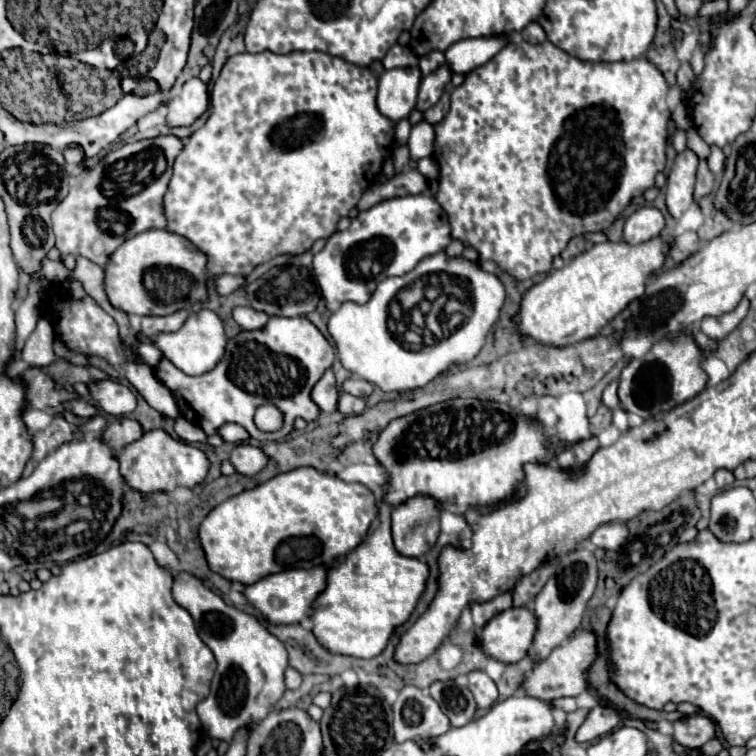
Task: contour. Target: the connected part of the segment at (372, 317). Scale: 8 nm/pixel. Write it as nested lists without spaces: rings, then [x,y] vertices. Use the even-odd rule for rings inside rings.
[[[444,252],[436,254],[436,256],[428,256],[424,258],[412,272],[398,276],[398,278],[386,278],[384,282],[378,284],[378,288],[374,290],[372,298],[366,304],[356,304],[356,302],[344,302],[328,320],[328,332],[338,348],[338,356],[342,366],[358,376],[364,378],[376,386],[380,386],[384,392],[404,392],[404,390],[414,390],[414,388],[422,388],[426,386],[430,380],[434,380],[438,374],[442,374],[448,366],[452,364],[466,364],[470,362],[480,348],[484,346],[484,338],[488,334],[488,330],[492,328],[492,324],[498,320],[498,312],[504,304],[504,286],[500,284],[500,280],[494,274],[488,274],[484,270],[480,270],[474,262],[464,260],[464,258],[448,258]],[[430,276],[438,276],[438,300],[442,302],[440,314],[438,314],[438,322],[442,326],[442,338],[438,338],[436,334],[432,334],[430,330],[422,332],[422,334],[414,334],[408,328],[408,310],[402,310],[400,300],[404,298],[404,294],[410,290],[412,284],[416,284],[416,280],[424,280],[422,286],[426,286],[426,278]]]

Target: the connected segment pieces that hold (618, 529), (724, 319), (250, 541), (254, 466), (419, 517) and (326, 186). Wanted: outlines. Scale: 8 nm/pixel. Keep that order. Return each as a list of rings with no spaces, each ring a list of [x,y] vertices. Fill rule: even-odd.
[[[608,522],[604,526],[598,526],[590,536],[592,544],[604,550],[618,550],[626,542],[626,538],[628,538],[628,528],[626,524],[620,522]]]
[[[742,298],[740,304],[732,312],[726,312],[726,314],[716,316],[716,318],[704,318],[702,320],[702,332],[716,342],[726,338],[744,320],[744,316],[748,312],[748,304],[750,302],[746,298]]]
[[[296,468],[212,508],[200,524],[200,544],[212,572],[250,586],[270,574],[330,564],[350,554],[376,512],[376,498],[366,486],[342,482],[314,468]]]
[[[238,444],[232,454],[230,454],[230,462],[234,464],[236,472],[246,474],[246,476],[254,476],[258,474],[262,468],[266,468],[268,464],[268,456],[250,444]]]
[[[416,496],[392,510],[392,536],[396,552],[422,558],[438,540],[440,508],[428,496]]]
[[[242,52],[232,58],[228,58],[222,66],[220,76],[214,82],[210,102],[212,102],[212,114],[206,120],[206,124],[190,134],[184,140],[184,150],[178,154],[174,162],[172,180],[168,184],[168,190],[164,194],[164,214],[168,220],[166,230],[174,232],[182,238],[188,238],[202,254],[206,254],[206,270],[216,274],[234,274],[234,276],[248,276],[256,266],[264,264],[266,260],[272,260],[282,254],[298,256],[312,248],[312,244],[320,238],[328,238],[336,232],[336,224],[342,216],[348,216],[350,210],[358,204],[362,192],[372,184],[374,176],[382,170],[384,160],[390,154],[390,148],[394,144],[394,122],[386,116],[382,116],[376,108],[376,88],[378,80],[370,68],[360,68],[356,64],[348,64],[342,58],[324,54],[324,52],[292,52],[292,54],[274,54],[274,52]],[[314,116],[318,116],[324,124],[324,130],[316,134],[314,130]]]

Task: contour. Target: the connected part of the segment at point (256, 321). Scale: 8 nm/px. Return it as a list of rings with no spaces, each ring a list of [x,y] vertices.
[[[244,306],[244,308],[234,308],[234,320],[244,328],[244,330],[258,330],[262,328],[266,322],[268,322],[268,314],[264,312],[258,312],[258,310],[252,310],[250,306]]]

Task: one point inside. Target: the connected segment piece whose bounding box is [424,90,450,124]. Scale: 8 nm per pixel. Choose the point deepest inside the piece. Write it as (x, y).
(436, 113)

